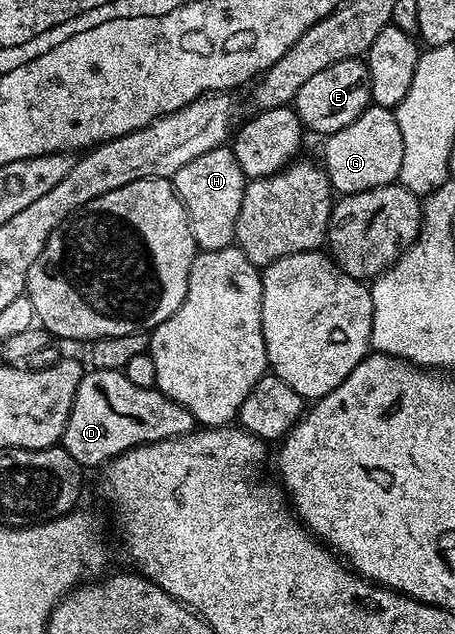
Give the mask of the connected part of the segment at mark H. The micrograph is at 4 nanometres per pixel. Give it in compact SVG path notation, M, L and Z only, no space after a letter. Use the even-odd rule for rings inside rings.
M232 148L212 149L207 155L199 155L199 159L191 159L187 167L179 167L171 180L189 216L191 235L198 250L230 248L235 241L235 223L239 219L239 207L243 207L243 191L247 184L245 172L239 167L239 159L235 159Z

